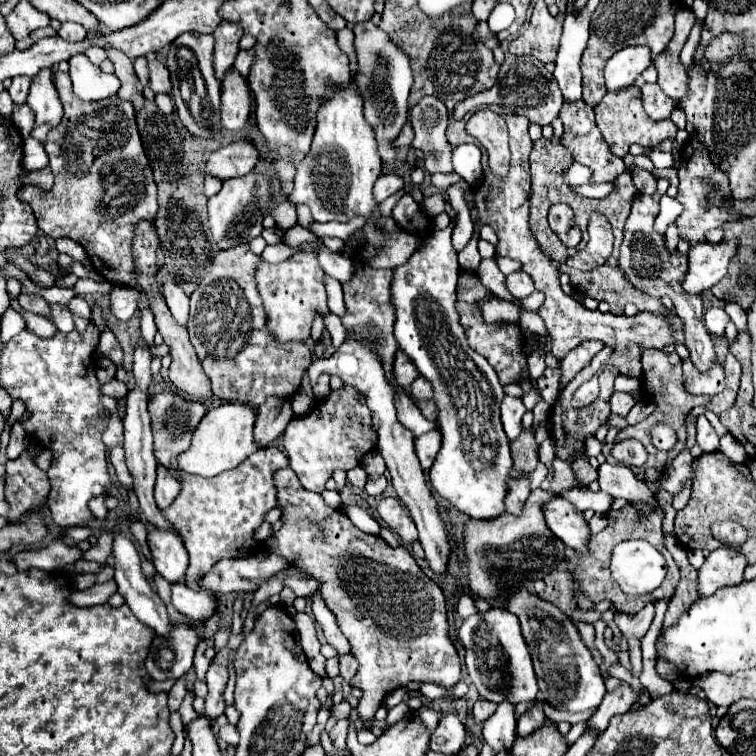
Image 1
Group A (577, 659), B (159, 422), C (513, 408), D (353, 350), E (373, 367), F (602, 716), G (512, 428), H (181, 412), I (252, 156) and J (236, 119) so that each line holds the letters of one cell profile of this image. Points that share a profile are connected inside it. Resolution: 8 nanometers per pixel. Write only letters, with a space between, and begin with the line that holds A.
A
B H
C G
D E
F
I
J

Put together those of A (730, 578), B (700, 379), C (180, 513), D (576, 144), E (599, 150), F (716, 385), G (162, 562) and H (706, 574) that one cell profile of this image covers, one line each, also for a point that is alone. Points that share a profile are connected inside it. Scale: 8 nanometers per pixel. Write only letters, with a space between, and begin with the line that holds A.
A H
B F
C
D E
G

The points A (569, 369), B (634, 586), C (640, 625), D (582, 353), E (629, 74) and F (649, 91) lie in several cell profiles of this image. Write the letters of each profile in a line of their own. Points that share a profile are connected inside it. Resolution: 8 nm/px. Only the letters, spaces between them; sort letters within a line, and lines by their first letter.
A D
B
C
E
F

